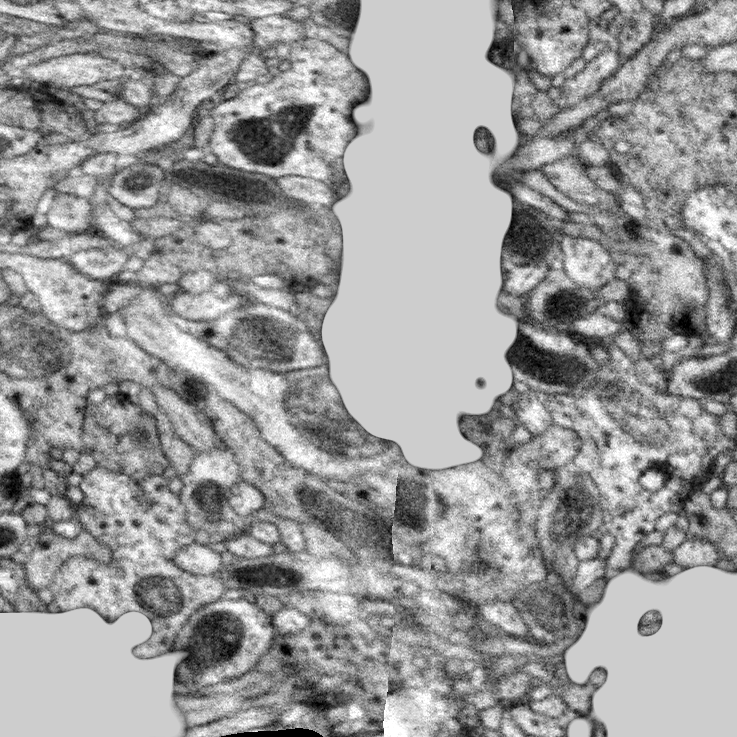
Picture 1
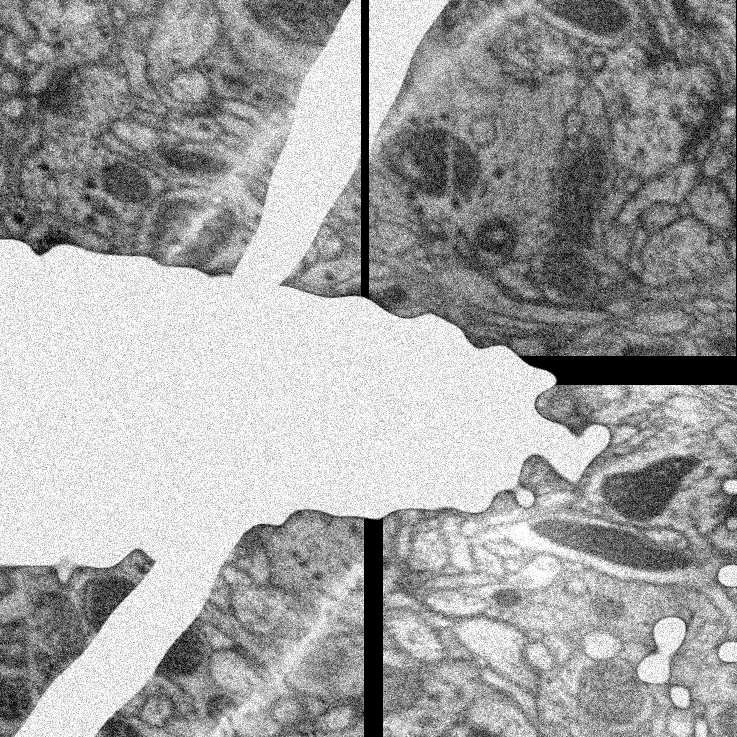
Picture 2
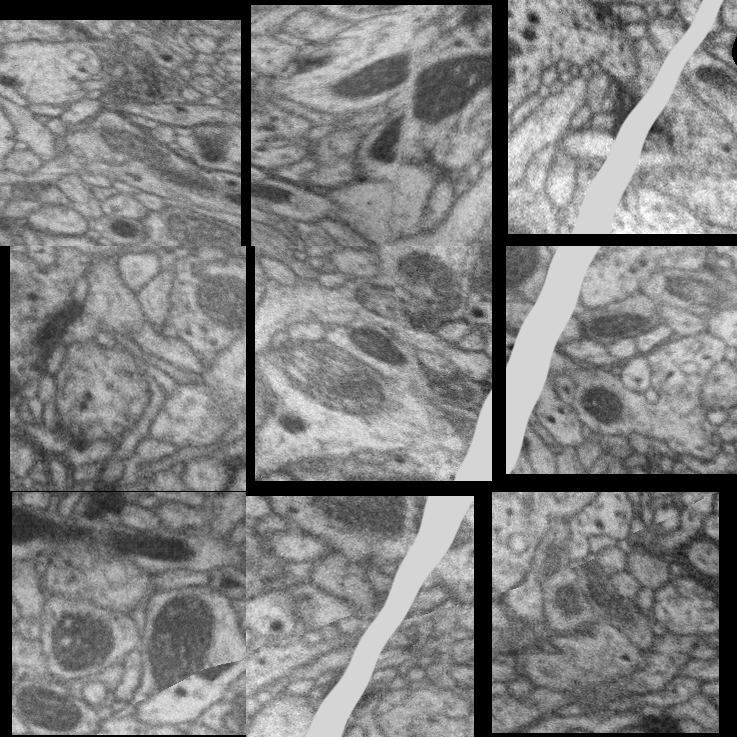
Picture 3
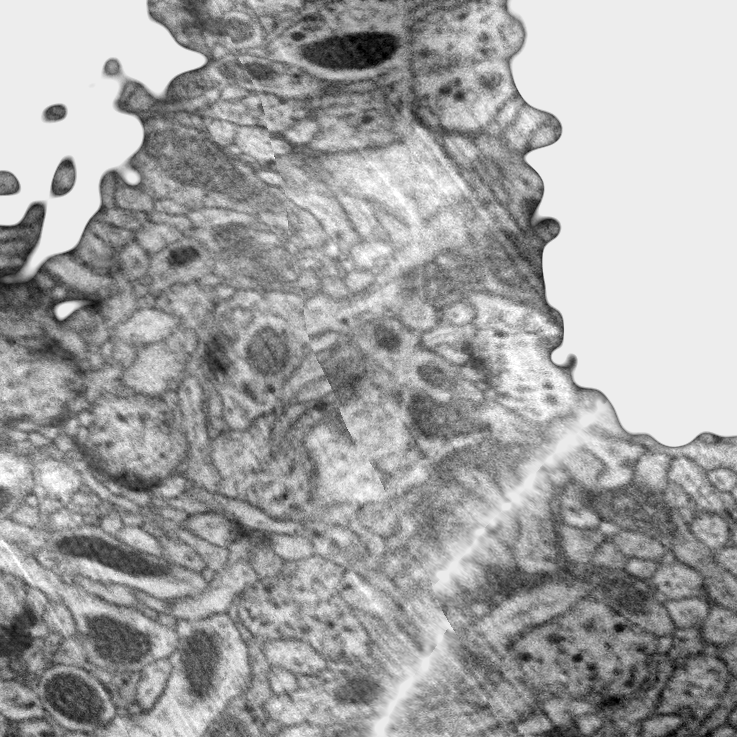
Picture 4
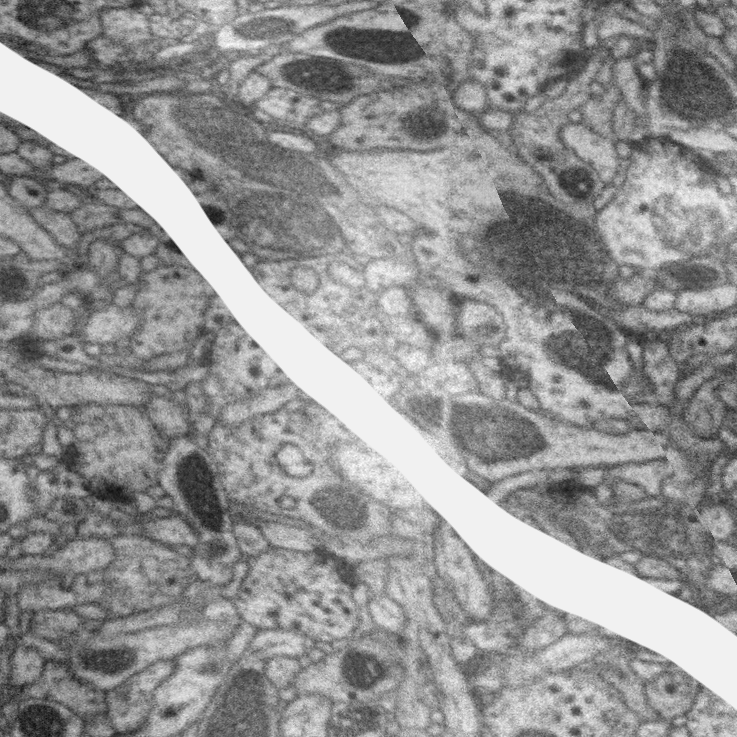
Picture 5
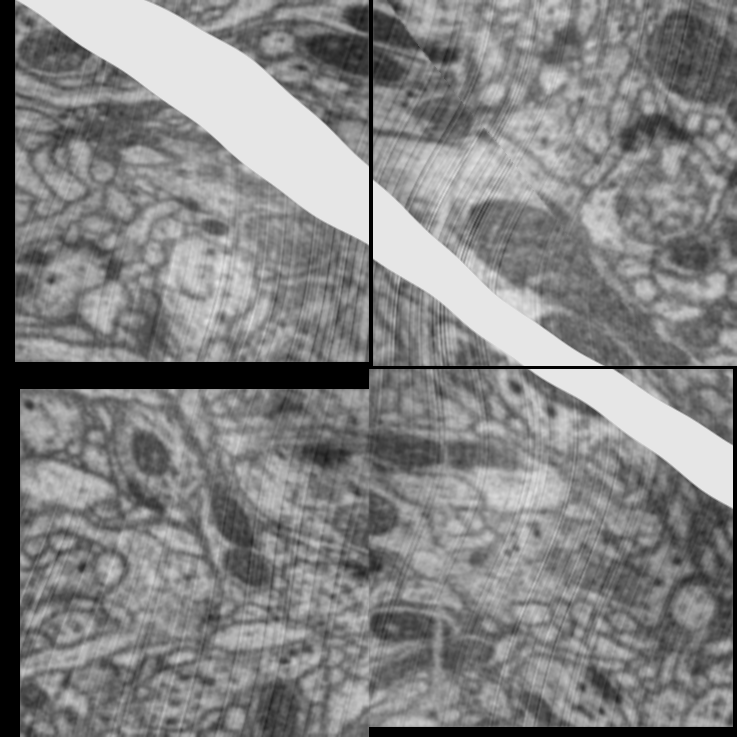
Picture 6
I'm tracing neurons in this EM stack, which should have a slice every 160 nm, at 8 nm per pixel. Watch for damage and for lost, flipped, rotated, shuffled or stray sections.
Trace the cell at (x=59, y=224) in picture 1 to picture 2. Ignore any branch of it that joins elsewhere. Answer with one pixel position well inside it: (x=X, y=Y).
(x=429, y=557)

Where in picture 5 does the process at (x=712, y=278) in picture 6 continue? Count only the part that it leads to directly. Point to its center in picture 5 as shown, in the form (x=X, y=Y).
(x=705, y=303)

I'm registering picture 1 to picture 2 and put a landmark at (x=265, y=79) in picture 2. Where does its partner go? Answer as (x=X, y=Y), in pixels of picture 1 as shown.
(x=307, y=491)

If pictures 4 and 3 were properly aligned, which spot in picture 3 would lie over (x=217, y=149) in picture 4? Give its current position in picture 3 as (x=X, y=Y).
(x=167, y=144)

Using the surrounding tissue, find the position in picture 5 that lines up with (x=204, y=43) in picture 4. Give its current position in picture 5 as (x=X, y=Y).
(x=225, y=9)

